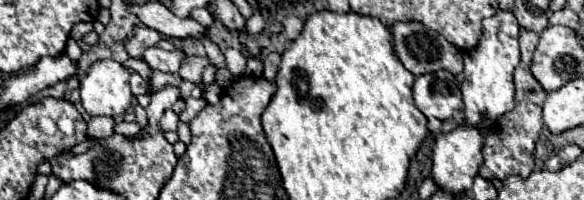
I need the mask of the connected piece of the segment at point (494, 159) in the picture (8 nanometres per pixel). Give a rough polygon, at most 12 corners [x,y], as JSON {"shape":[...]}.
{"shape":[[520,64],[516,108],[488,134],[480,176],[530,176],[546,90]]}

